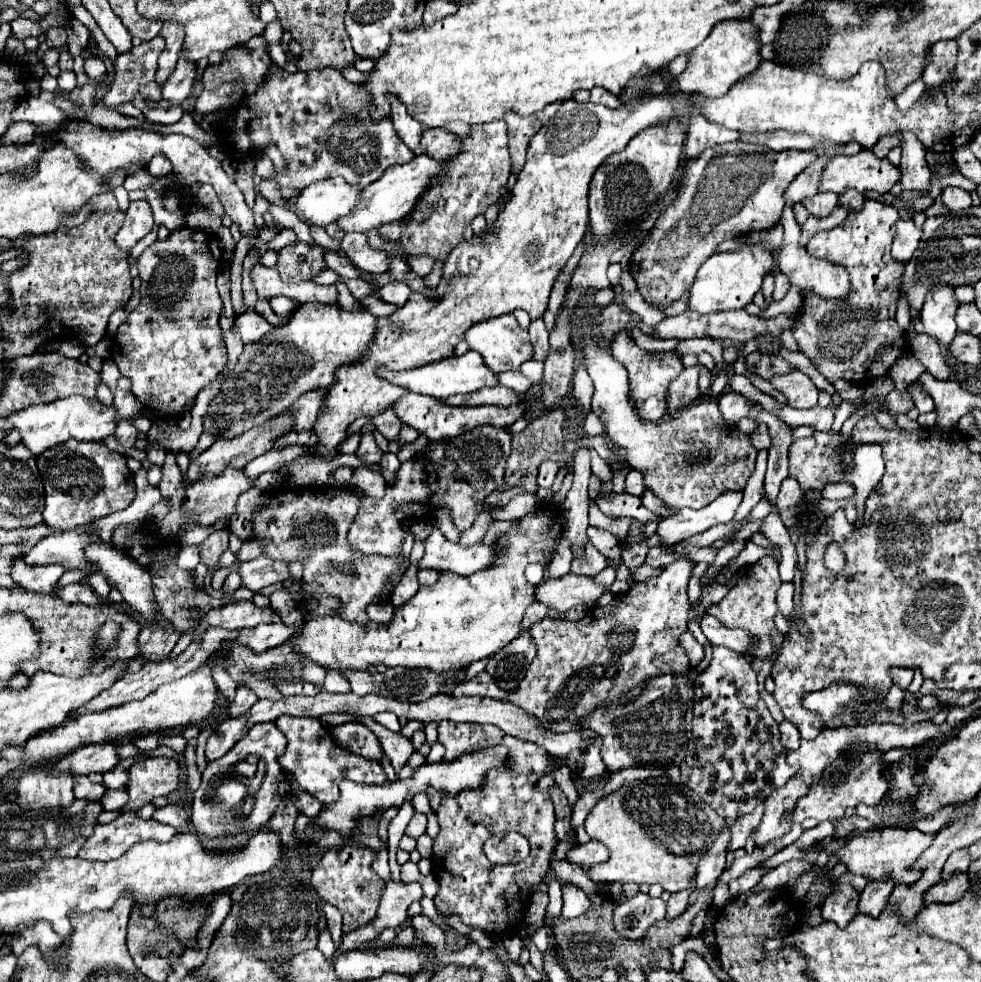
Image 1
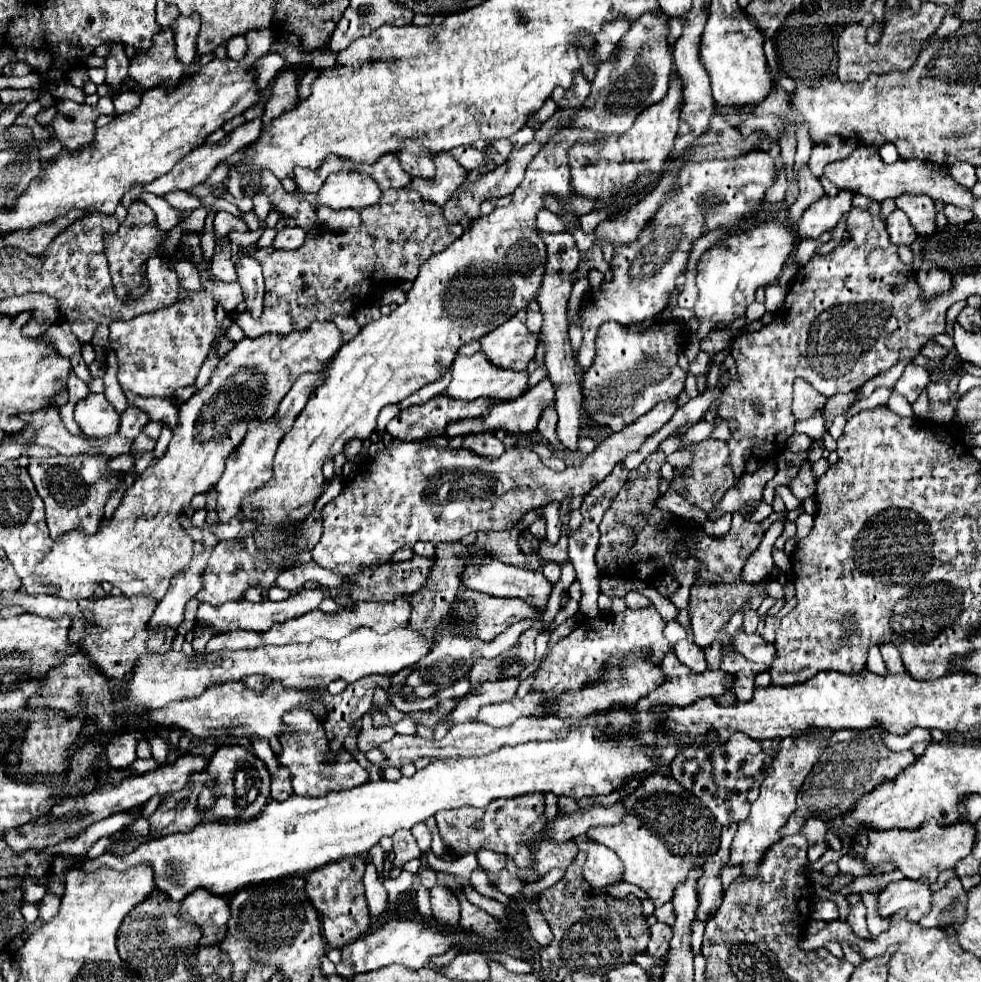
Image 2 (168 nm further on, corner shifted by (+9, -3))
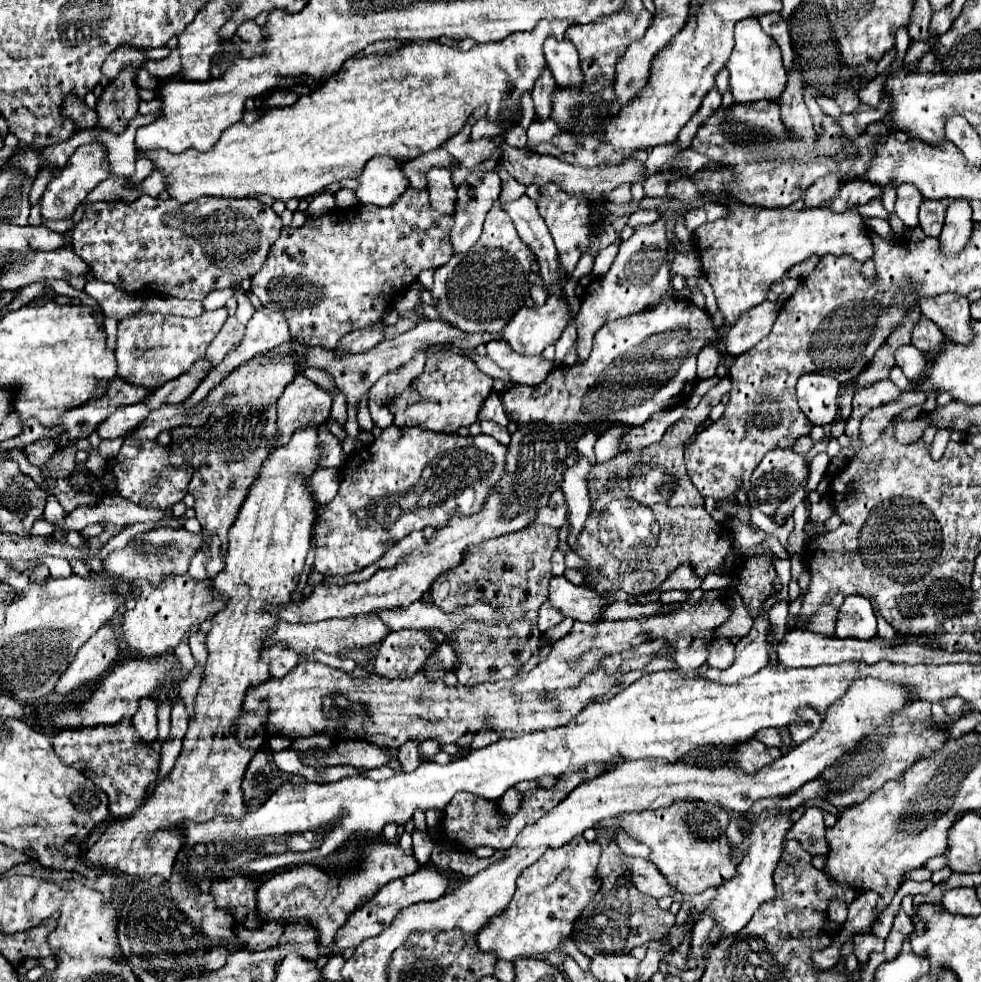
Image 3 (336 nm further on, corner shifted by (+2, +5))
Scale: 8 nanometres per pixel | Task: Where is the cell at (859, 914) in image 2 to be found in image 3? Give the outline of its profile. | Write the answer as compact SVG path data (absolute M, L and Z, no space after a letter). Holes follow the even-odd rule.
M859 934L853 936L853 946L855 946L855 956L859 960L859 964L863 964L863 960L867 960L867 956L871 952L881 952L883 950L883 938L879 936L871 936L871 934Z

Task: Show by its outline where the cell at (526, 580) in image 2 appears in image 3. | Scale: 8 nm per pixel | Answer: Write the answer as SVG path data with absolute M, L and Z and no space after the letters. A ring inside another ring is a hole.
M551 576L547 600L565 616L581 622L597 622L607 602L591 588L575 586L565 576Z

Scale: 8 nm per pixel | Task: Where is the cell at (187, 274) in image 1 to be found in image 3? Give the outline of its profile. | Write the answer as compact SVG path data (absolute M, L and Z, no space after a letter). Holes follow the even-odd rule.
M225 308L203 312L197 318L183 318L183 316L163 316L163 314L145 314L141 318L127 318L119 322L117 334L117 364L119 376L135 386L143 386L155 390L169 380L179 378L185 374L207 350L209 342L221 330L228 314ZM143 350L137 358L135 352Z

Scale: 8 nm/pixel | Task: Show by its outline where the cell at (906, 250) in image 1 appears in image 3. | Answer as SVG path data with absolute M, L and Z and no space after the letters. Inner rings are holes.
M903 184L903 188L897 188L895 214L905 222L905 226L915 228L919 224L917 210L919 210L921 200L923 200L923 196L919 196L919 192L915 192L915 188L907 188L905 184Z

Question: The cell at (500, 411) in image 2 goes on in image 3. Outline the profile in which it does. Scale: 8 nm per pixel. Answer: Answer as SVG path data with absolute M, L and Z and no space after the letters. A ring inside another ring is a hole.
M667 300L639 312L635 316L625 316L615 322L607 322L593 338L593 352L589 360L573 366L557 366L539 386L521 386L515 384L501 394L503 408L507 416L523 426L533 422L547 422L553 426L575 422L575 424L631 424L639 426L655 412L665 408L675 408L687 402L693 394L697 376L695 376L695 360L697 352L707 344L717 344L721 332L713 330L711 316L699 310L691 300Z

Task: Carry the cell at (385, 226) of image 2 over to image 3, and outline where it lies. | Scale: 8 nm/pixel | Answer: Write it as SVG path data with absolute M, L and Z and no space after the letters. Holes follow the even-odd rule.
M407 188L395 204L385 208L359 206L359 210L335 210L321 218L307 218L301 228L281 228L281 236L271 246L263 268L251 280L251 292L263 306L281 312L283 316L291 312L291 316L287 316L287 324L297 342L305 346L335 348L339 336L377 322L381 312L391 306L391 296L407 290L421 270L447 264L453 254L449 236L453 224L453 214L441 214L431 208L427 190L415 188Z

